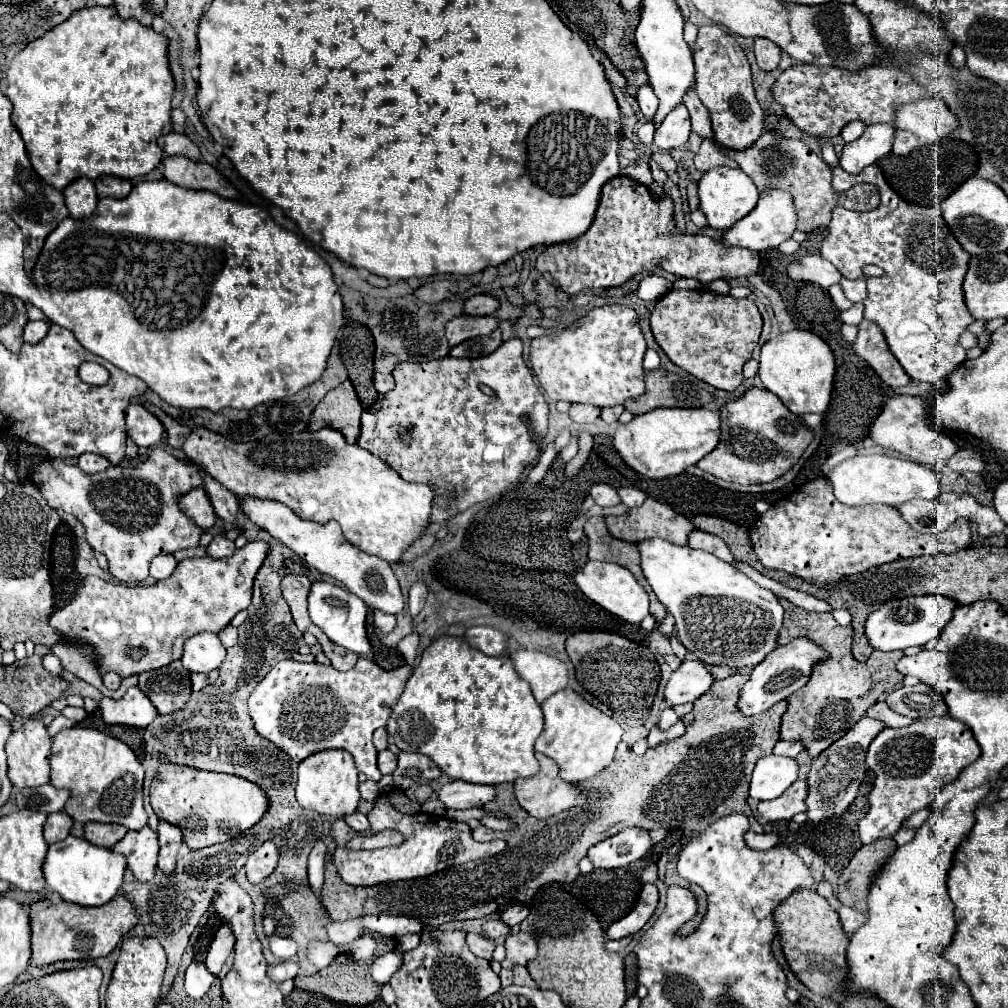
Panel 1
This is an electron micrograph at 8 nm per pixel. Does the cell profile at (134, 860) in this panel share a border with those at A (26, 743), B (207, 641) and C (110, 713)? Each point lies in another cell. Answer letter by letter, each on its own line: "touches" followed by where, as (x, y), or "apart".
A: apart
B: apart
C: apart

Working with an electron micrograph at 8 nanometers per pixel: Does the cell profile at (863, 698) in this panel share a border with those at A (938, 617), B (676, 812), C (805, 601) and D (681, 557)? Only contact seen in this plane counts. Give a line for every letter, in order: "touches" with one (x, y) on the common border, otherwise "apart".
A: touches (887, 651)
B: touches (780, 720)
C: touches (801, 607)
D: touches (782, 620)

